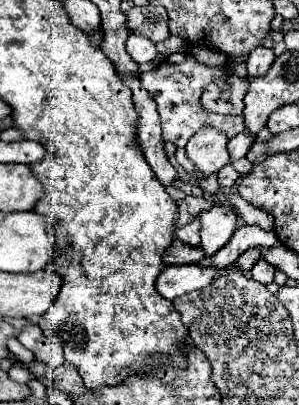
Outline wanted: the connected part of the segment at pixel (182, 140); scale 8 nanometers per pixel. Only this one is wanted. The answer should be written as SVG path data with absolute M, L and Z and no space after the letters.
M184 51L164 57L164 61L156 69L142 73L140 75L142 85L148 89L152 99L158 103L164 141L170 141L176 147L186 147L190 137L194 133L198 133L202 127L214 127L230 139L234 135L238 135L244 129L244 117L242 115L210 113L200 103L200 97L202 97L206 85L216 83L222 87L228 83L228 79L230 79L230 73L224 67L208 67L208 65L200 63L192 53L184 53Z

